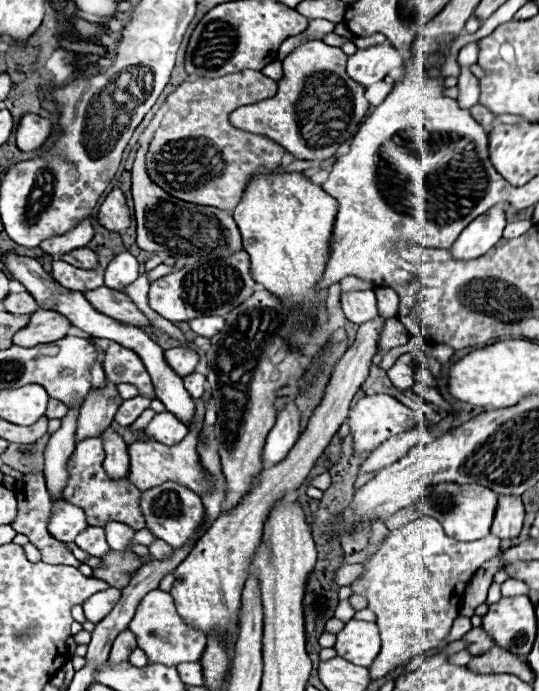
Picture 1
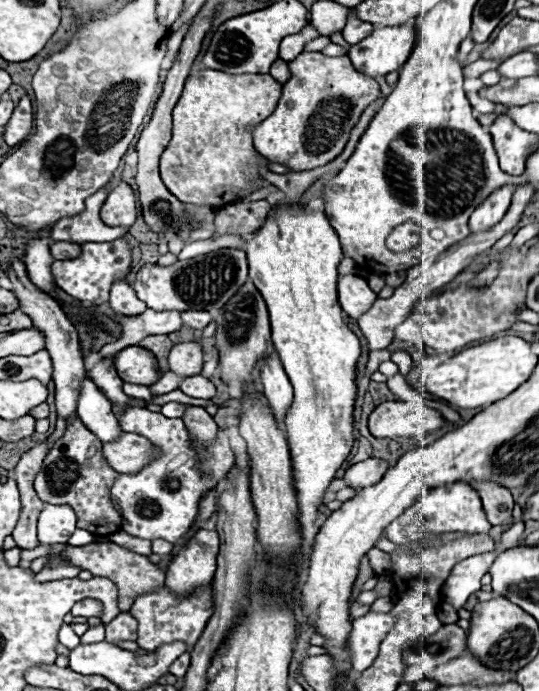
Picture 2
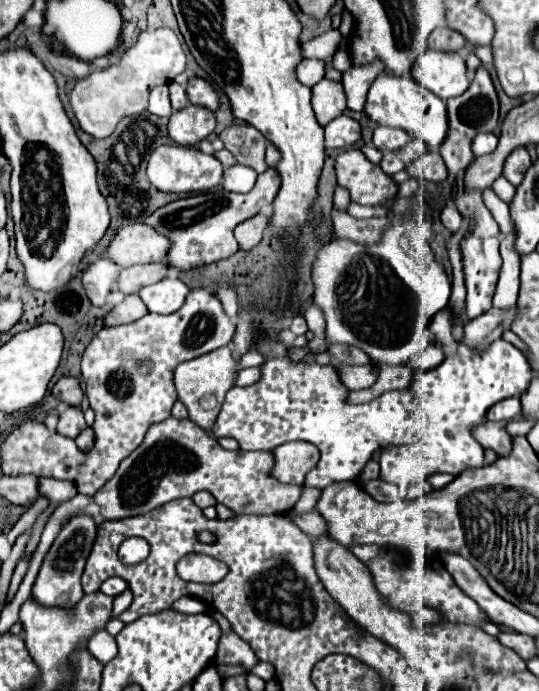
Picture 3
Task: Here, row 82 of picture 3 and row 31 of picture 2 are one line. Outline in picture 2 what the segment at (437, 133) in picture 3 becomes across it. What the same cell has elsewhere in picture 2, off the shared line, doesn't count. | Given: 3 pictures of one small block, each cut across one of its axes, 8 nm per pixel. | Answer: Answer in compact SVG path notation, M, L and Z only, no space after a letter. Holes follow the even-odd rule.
M374 26L372 34L350 48L350 60L356 70L376 78L400 70L410 58L418 30L414 26Z

